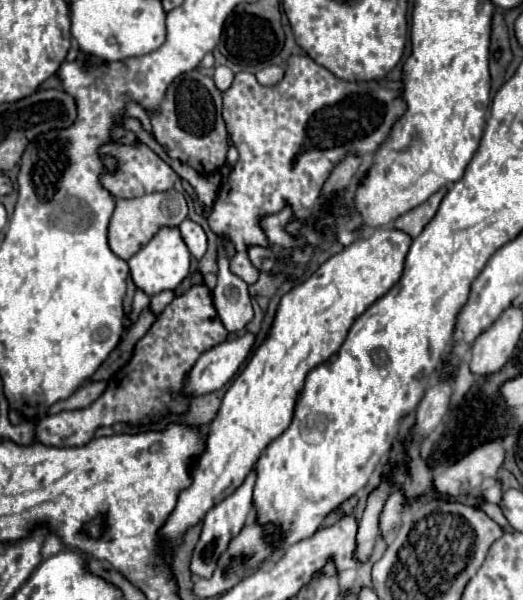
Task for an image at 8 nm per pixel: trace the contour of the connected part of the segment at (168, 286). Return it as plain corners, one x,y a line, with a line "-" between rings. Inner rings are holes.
161,228
147,246
143,246
135,256
129,258
133,284
147,296
155,296
163,290
175,290
189,274
189,266
191,266
191,254
177,228

